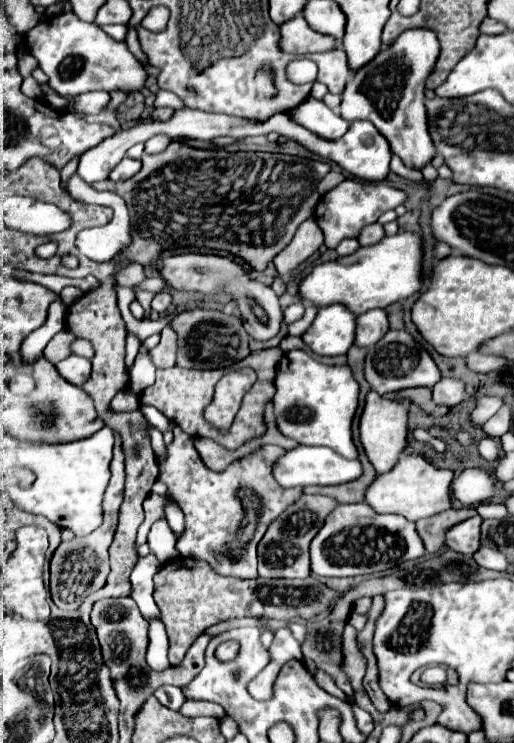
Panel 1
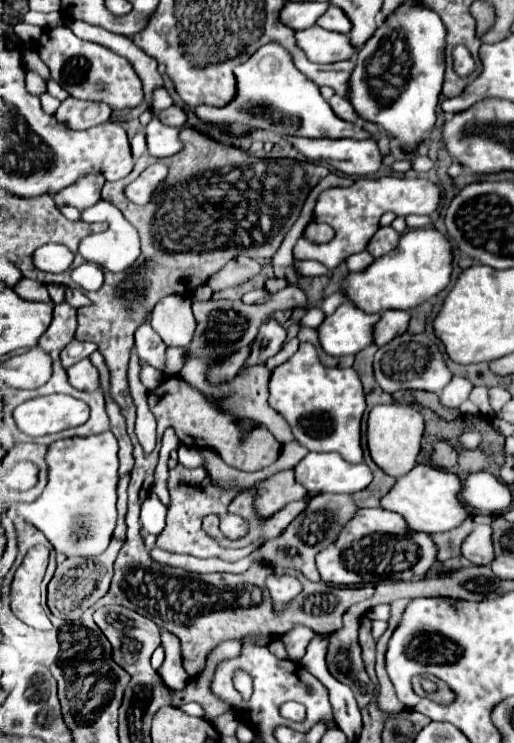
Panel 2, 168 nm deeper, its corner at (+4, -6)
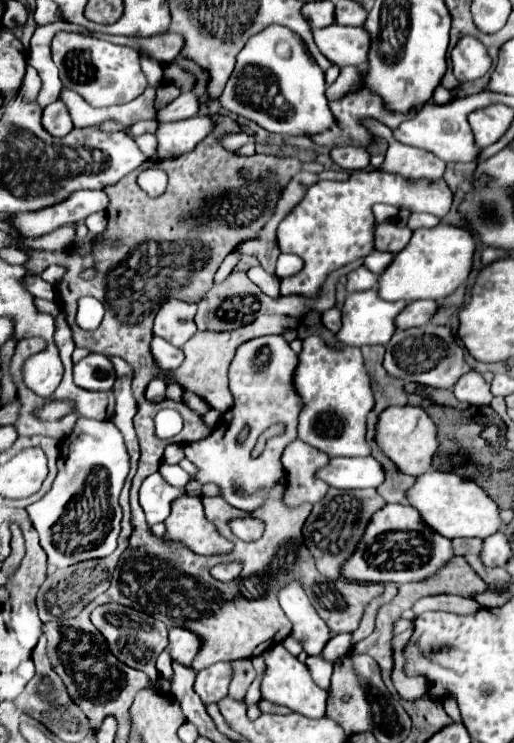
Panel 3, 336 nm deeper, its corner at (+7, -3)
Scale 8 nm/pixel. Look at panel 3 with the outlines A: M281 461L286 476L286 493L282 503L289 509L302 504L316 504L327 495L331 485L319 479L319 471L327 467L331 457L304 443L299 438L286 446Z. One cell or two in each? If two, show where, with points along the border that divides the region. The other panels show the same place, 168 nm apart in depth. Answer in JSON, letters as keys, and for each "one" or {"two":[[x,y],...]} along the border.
{"A":"one"}

